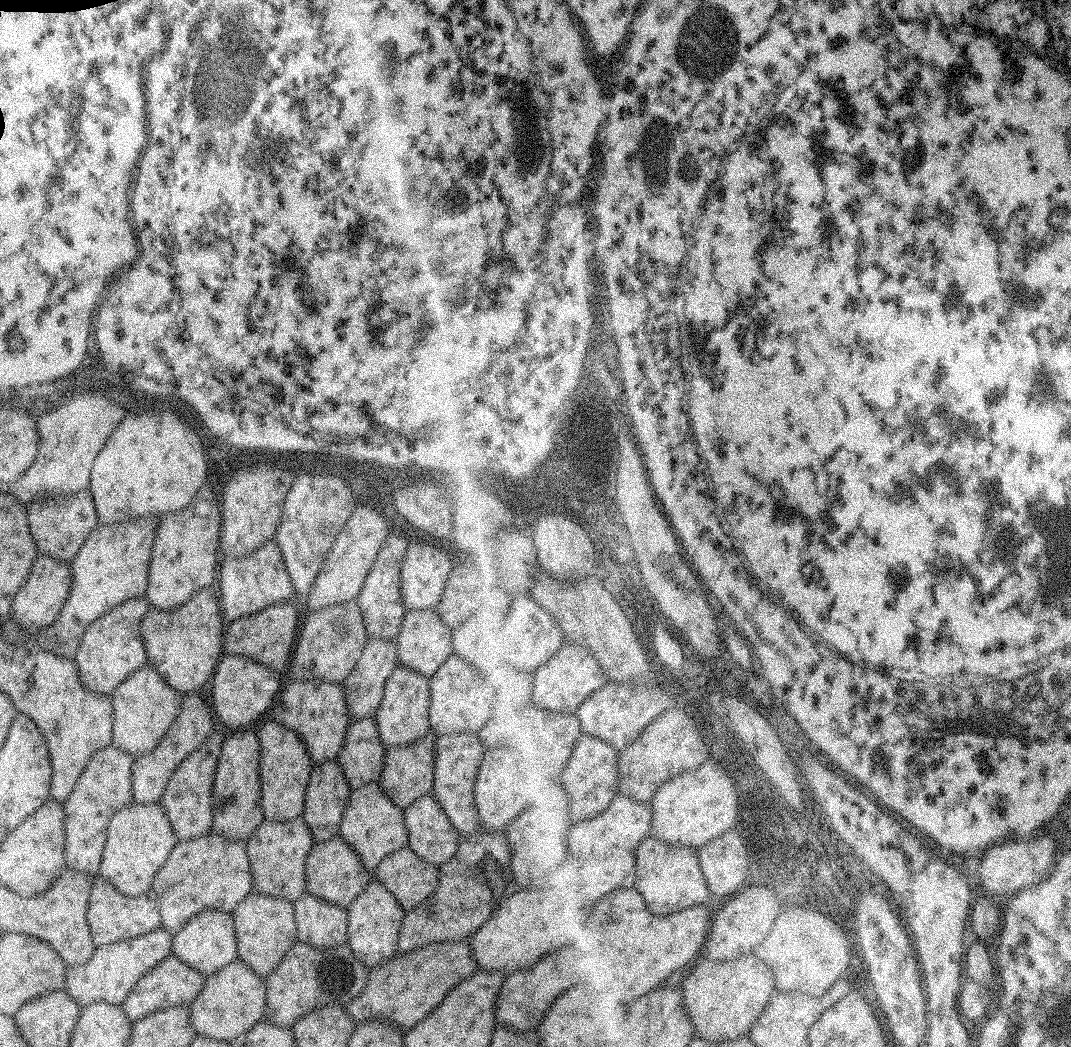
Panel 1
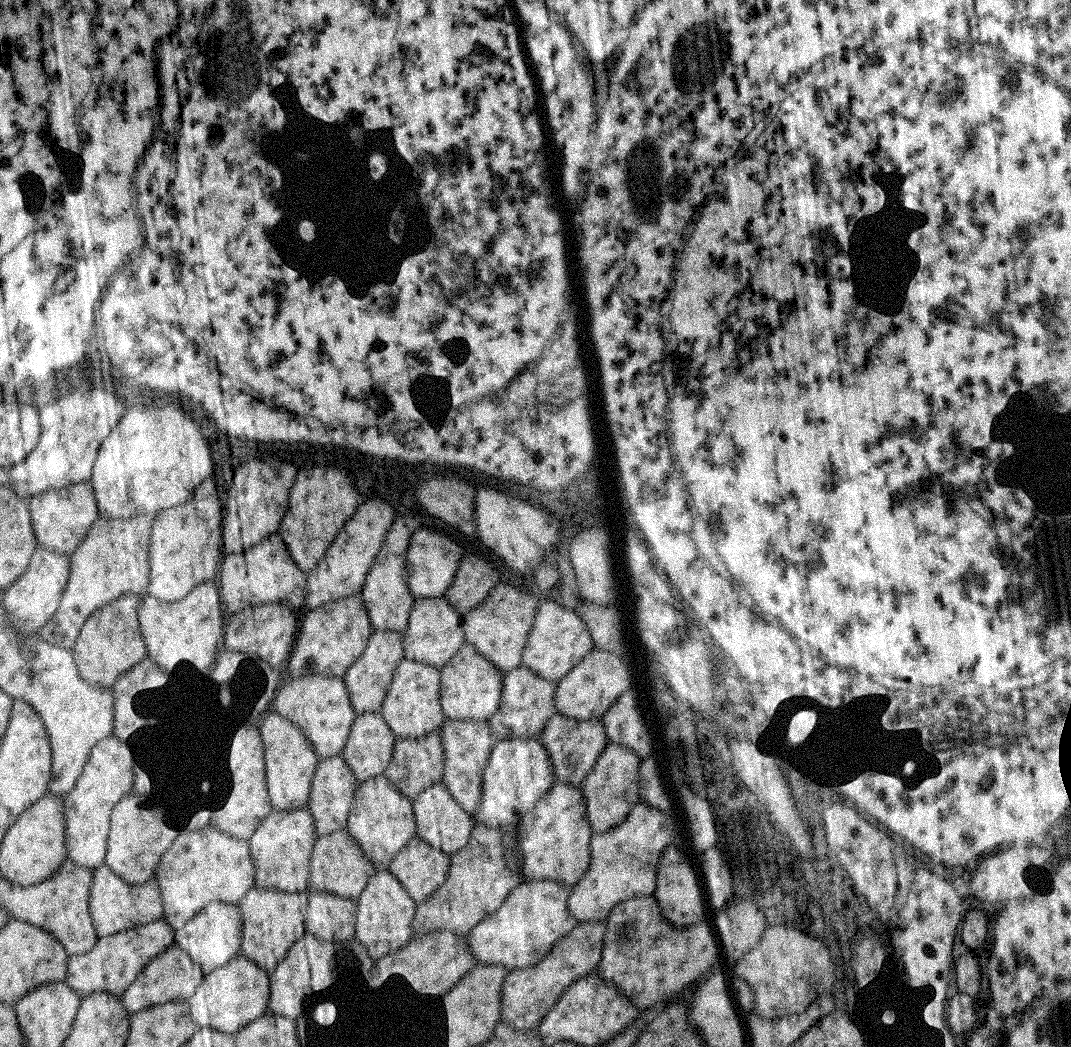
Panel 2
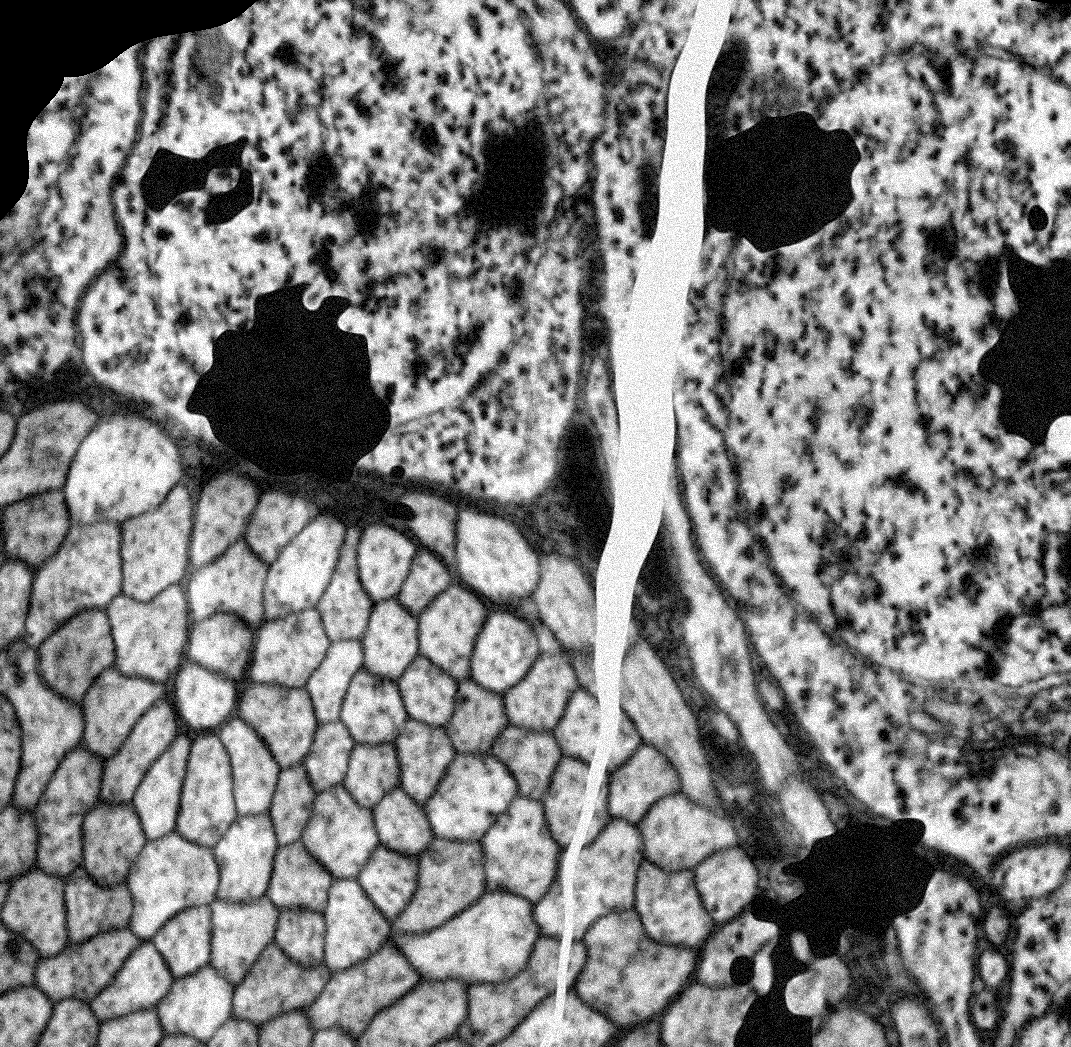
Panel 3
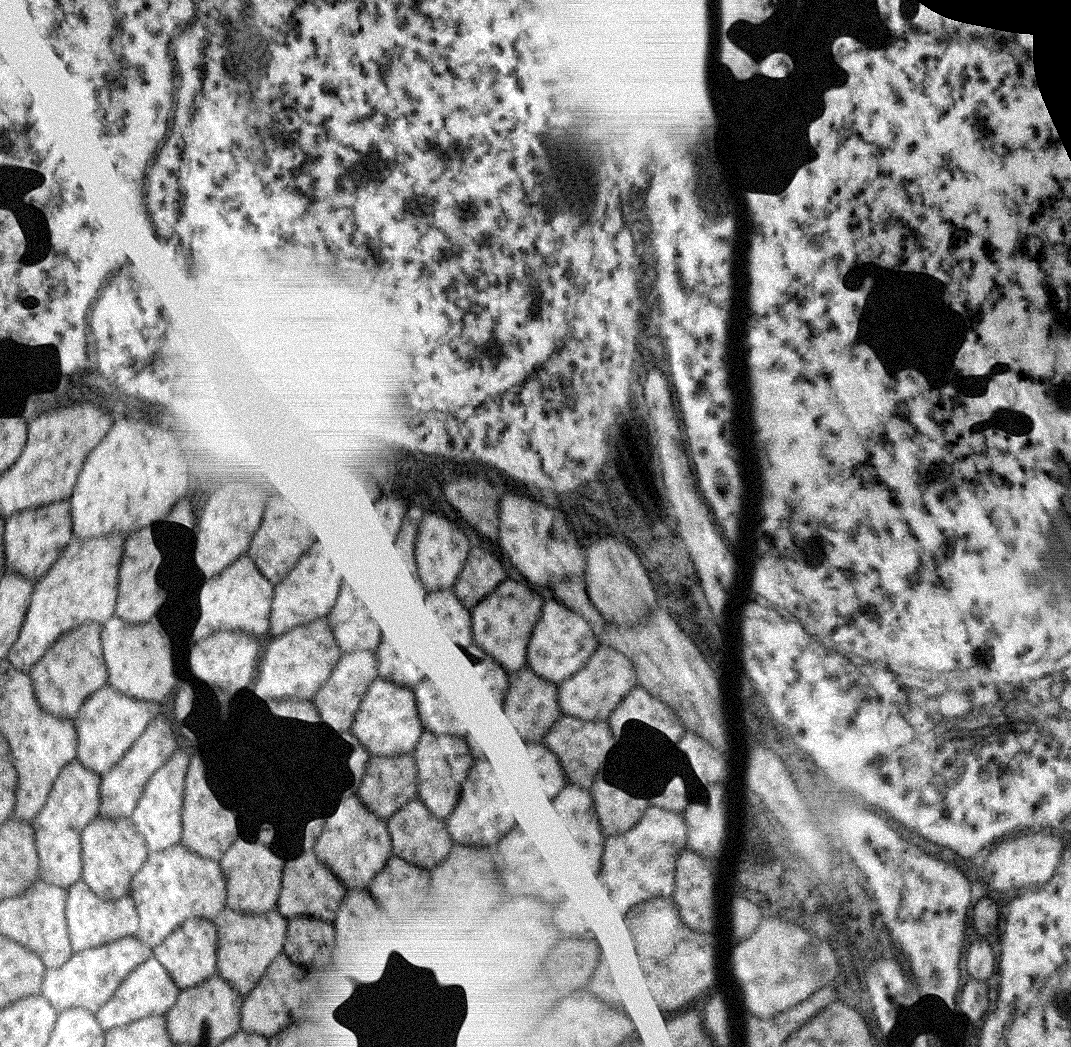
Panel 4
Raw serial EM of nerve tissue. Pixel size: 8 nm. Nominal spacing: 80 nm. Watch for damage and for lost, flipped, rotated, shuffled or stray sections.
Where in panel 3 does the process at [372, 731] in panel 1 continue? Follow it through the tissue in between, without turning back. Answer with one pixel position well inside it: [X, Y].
[327, 765]

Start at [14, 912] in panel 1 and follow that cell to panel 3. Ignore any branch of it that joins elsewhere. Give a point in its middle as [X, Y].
[37, 908]

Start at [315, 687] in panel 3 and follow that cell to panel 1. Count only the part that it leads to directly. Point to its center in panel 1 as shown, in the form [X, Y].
[367, 686]

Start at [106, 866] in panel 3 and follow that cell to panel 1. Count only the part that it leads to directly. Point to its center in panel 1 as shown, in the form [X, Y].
[141, 838]

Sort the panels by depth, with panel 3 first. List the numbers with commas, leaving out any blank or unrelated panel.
3, 4, 2, 1

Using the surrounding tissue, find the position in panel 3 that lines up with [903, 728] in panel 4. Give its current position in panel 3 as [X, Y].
[916, 741]

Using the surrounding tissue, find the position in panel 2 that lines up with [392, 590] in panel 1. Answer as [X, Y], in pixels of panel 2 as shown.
[403, 577]

